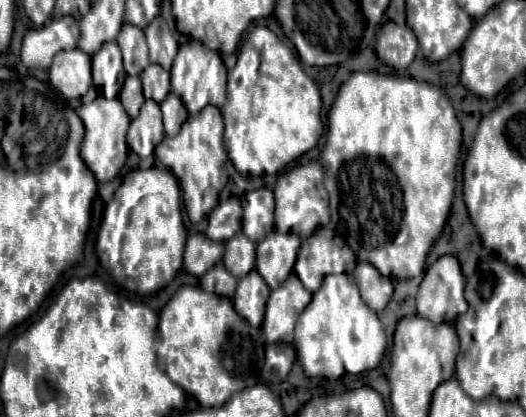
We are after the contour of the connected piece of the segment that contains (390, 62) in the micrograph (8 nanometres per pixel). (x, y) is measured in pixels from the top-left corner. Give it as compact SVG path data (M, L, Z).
M386 21L376 37L378 59L394 69L406 69L418 51L416 35L410 27L400 27L394 21Z

